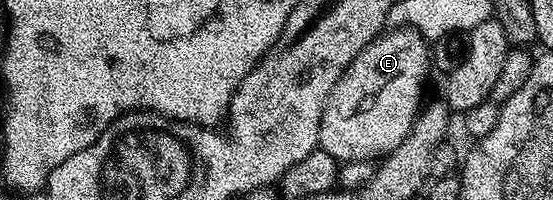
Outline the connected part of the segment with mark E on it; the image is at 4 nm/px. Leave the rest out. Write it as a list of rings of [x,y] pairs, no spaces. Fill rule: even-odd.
[[[416,28],[390,30],[362,48],[341,71],[324,105],[318,146],[341,164],[371,163],[372,158],[380,160],[391,154],[412,133],[412,122],[421,109],[420,93],[430,71],[425,35]]]

